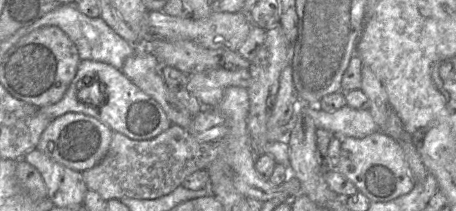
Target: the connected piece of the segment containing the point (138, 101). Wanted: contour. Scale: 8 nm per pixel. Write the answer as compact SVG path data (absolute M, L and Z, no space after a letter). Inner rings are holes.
M86 59L80 61L76 76L62 99L55 104L39 107L39 110L50 120L68 112L82 113L96 118L113 132L120 132L134 140L149 140L172 125L160 104L138 88L123 72L107 63ZM85 77L95 78L98 80L96 82L102 84L108 99L106 104L92 107L78 99L77 91L82 87L82 81Z

